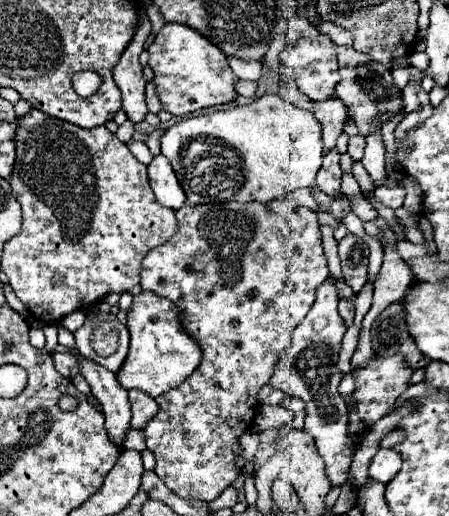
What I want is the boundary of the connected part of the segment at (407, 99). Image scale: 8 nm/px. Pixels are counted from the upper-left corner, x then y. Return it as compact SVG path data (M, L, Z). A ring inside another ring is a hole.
M410 65L408 69L410 69L410 81L408 81L408 85L404 87L404 91L402 91L402 99L404 99L406 111L410 113L410 111L416 111L416 109L420 107L420 101L418 101L416 93L418 93L422 87L420 87L420 81L414 79L414 73L418 73L418 69L414 69L412 65Z

